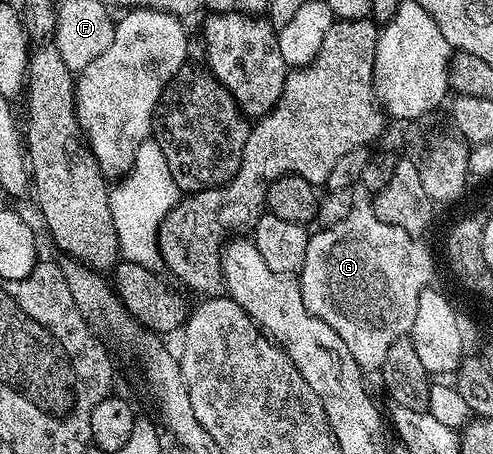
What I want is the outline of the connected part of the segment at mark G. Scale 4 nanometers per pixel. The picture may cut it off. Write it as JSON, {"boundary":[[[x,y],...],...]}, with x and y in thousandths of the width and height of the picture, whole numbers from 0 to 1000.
{"boundary":[[[722,456],[692,482],[692,491],[641,507],[623,524],[623,568],[611,595],[619,676],[700,747],[716,791],[730,800],[775,800],[789,764],[832,736],[838,703],[846,703],[846,659],[854,641],[868,634],[868,570],[858,548],[844,540],[850,522],[813,509],[813,500],[797,500],[797,491],[781,491],[753,456]]]}

